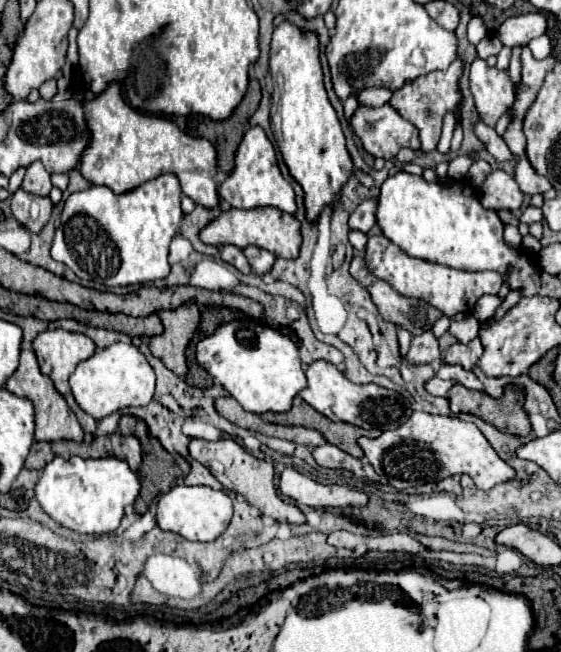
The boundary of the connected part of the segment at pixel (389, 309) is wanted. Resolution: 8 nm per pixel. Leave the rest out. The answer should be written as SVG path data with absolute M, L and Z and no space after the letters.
M355 252L351 266L349 266L349 274L367 288L367 292L371 294L379 314L383 316L383 320L393 322L405 330L409 330L413 336L419 336L427 330L433 328L435 320L439 320L443 314L429 306L423 300L415 300L415 298L407 298L397 294L387 282L375 278L363 262L363 254Z

